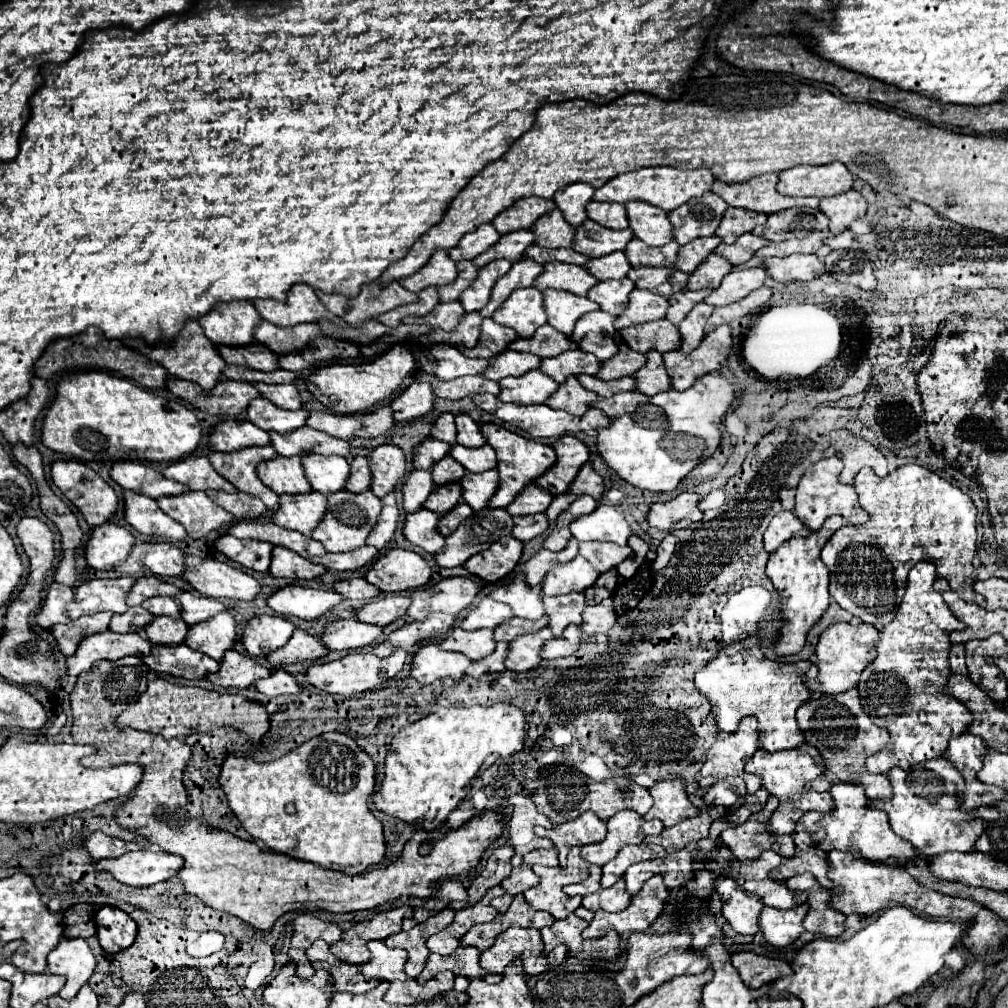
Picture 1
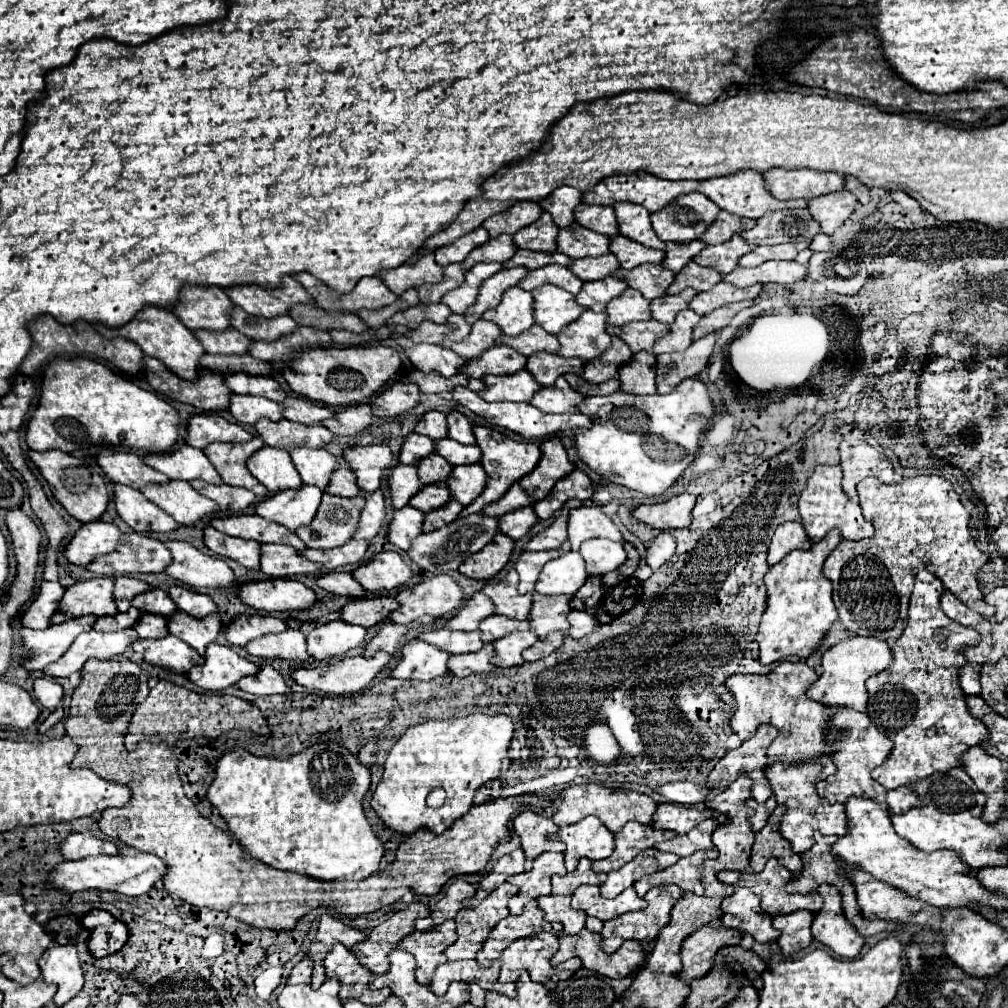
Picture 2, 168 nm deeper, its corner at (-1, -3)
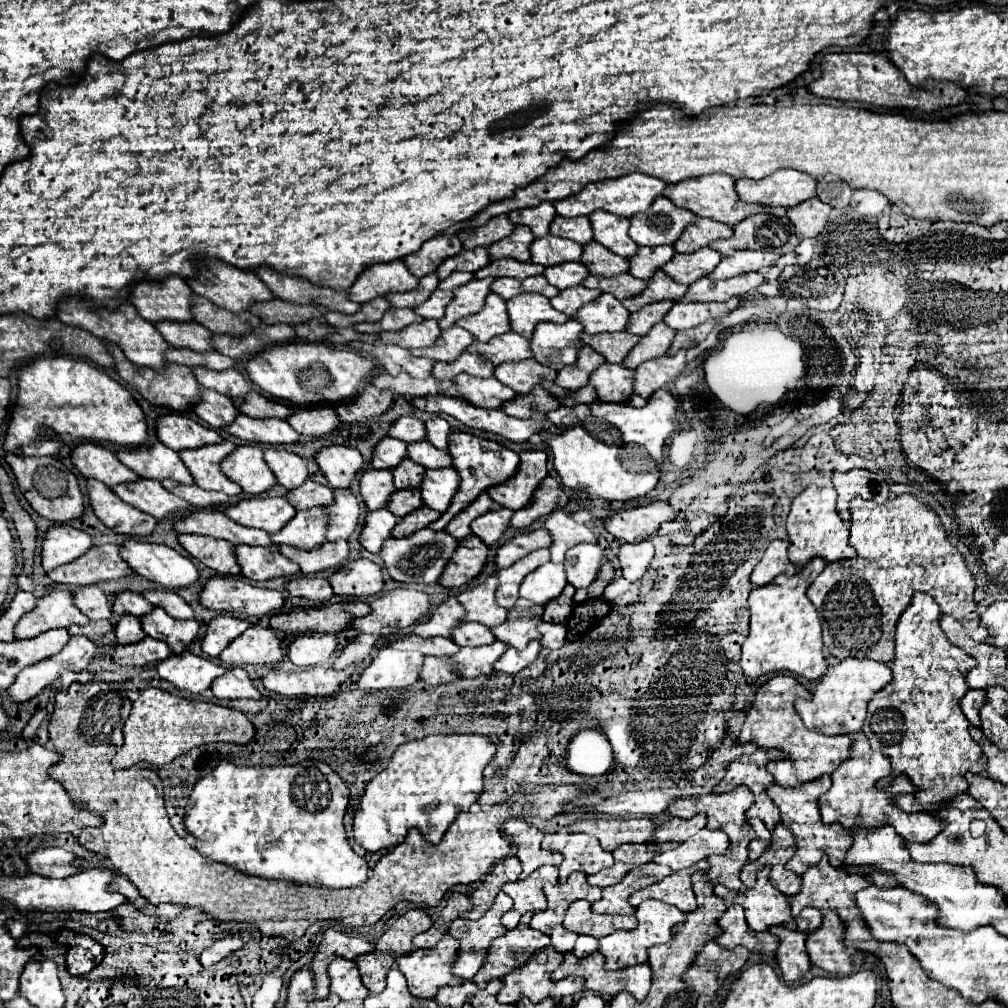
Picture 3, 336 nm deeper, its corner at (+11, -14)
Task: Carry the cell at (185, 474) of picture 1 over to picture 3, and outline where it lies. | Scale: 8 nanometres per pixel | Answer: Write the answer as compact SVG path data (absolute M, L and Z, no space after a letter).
M159 441L155 445L141 447L135 451L119 451L117 457L121 459L123 465L133 469L143 479L157 479L157 481L173 479L183 485L195 485L181 457Z

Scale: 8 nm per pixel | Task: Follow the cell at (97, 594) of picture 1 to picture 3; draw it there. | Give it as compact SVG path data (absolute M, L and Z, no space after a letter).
M55 589L47 597L39 599L39 607L35 607L31 615L25 615L21 619L19 627L15 627L15 637L29 639L49 629L69 627L69 625L87 625L87 623L89 623L89 617L77 609L73 593Z

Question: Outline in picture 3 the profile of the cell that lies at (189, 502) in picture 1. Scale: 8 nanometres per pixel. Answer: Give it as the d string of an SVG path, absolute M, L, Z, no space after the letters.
M141 479L141 483L125 483L119 487L113 487L113 493L123 499L125 503L133 505L135 509L155 517L157 521L183 515L191 509L191 505L175 495L171 495L167 489L161 487L159 481L153 479Z

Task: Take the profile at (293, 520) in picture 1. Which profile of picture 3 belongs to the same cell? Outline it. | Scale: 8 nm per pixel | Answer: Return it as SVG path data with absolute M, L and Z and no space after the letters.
M251 497L225 507L225 515L239 521L239 525L263 529L271 535L279 533L295 517L295 513L297 509L287 497Z

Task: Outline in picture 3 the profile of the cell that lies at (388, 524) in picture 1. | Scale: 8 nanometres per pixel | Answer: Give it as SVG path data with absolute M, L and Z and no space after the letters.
M349 489L335 491L335 503L331 503L327 509L331 515L331 529L327 531L327 541L349 539L359 527L359 499Z

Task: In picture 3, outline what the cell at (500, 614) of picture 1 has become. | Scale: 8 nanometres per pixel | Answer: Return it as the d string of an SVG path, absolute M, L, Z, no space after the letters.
M449 597L447 601L443 601L429 617L429 621L425 623L417 623L415 625L415 635L421 637L451 637L453 629L463 623L465 617L465 607L461 607L461 603L455 597Z

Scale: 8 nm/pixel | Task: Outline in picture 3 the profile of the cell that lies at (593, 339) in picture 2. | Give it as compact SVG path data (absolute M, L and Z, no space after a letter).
M569 319L563 325L555 323L541 323L531 337L533 357L555 371L567 365L575 365L577 353L583 347L581 335L583 325L577 319Z

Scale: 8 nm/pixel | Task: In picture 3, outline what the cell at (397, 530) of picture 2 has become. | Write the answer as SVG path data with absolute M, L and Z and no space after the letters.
M389 509L371 511L365 519L365 527L363 527L363 533L359 537L361 545L371 553L379 553L383 549L383 543L387 539L391 539L391 531L393 531L397 521L399 519Z

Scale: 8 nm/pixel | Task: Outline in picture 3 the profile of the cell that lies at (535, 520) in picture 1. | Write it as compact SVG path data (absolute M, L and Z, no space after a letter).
M511 509L489 511L487 515L481 515L479 519L475 519L475 523L471 523L471 531L485 545L495 545L503 537L505 529L509 527L511 517L513 517L513 511Z

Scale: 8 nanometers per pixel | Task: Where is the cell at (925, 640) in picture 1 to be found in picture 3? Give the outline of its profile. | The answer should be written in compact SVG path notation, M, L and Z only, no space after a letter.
M913 595L911 605L897 621L897 647L889 663L893 679L869 701L863 725L871 747L891 759L891 775L879 779L879 787L889 787L899 775L905 775L917 787L915 793L897 795L893 801L907 813L931 811L929 805L965 793L965 773L983 773L987 763L981 747L971 739L969 721L959 707L959 699L969 689L965 675L975 667L975 659L947 639L939 627L939 617L939 605L931 595Z

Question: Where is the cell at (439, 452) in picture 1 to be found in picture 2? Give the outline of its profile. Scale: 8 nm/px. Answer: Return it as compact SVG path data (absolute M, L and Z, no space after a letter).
M409 434L401 446L399 462L403 464L417 464L423 456L429 456L433 452L433 440L421 434Z

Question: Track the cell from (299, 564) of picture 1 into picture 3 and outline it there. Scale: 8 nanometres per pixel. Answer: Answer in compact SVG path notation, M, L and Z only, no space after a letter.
M235 547L237 563L241 565L243 577L249 581L269 581L275 577L299 577L301 571L297 563L283 559L277 547Z

